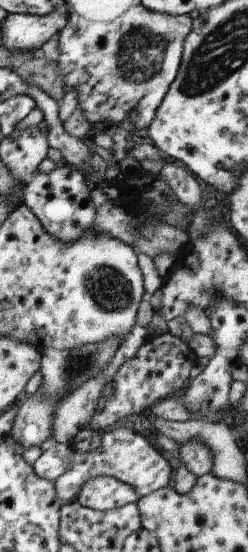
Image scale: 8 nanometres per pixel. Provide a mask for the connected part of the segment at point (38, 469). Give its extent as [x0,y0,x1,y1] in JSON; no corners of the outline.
[33,443,74,482]

